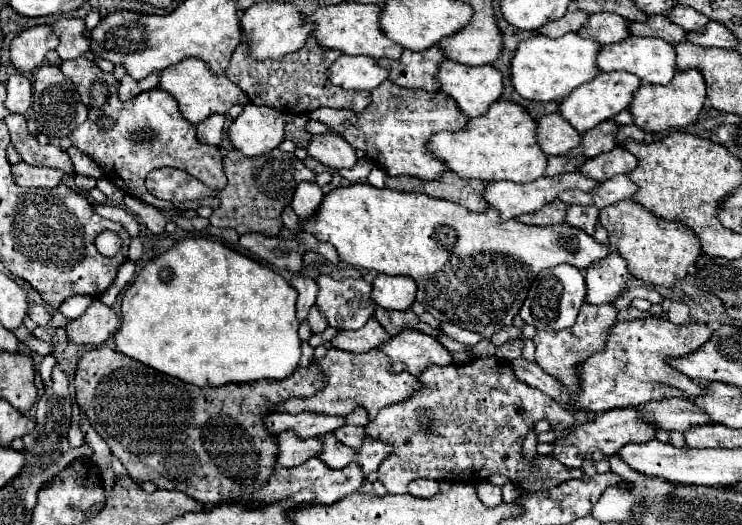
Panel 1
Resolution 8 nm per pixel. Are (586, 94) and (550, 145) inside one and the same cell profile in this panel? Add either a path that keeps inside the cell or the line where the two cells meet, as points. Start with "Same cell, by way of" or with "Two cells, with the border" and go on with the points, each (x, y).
Two cells, with the border (558, 112), (561, 114), (561, 117), (565, 119), (565, 121), (569, 122), (569, 125), (572, 125), (581, 134)

